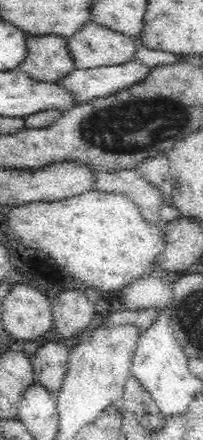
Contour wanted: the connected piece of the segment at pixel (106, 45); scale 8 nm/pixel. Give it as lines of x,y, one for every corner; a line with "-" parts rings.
88,22
66,39
77,69
124,65
136,58
136,40
107,26

